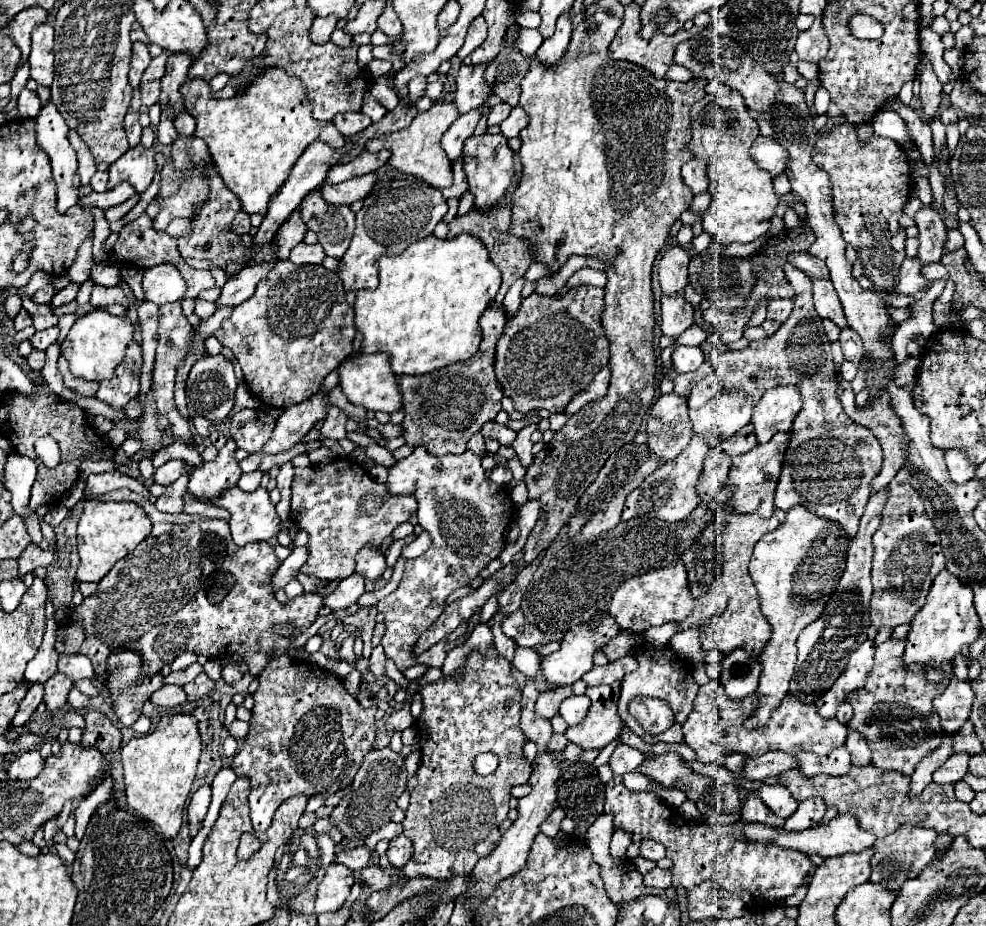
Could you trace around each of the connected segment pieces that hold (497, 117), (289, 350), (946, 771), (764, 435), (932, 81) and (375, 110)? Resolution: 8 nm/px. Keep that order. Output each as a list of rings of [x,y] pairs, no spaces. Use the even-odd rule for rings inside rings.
[[[496,103],[488,113],[488,125],[500,125],[510,115],[510,111],[512,107],[508,103]]]
[[[292,261],[276,263],[270,275],[258,283],[256,293],[242,305],[234,307],[232,315],[214,333],[214,337],[236,355],[244,371],[244,383],[252,395],[276,409],[298,405],[318,393],[326,375],[348,357],[348,345],[352,353],[354,335],[354,309],[350,307],[348,317],[348,301],[338,275],[326,271],[322,265],[296,265]]]
[[[954,753],[944,765],[934,771],[934,783],[958,783],[968,773],[968,759],[966,753]]]
[[[776,387],[762,395],[754,407],[752,423],[758,443],[766,443],[778,431],[790,431],[794,417],[802,409],[802,395],[796,387]]]
[[[922,55],[922,65],[920,65],[918,79],[922,83],[922,87],[920,87],[920,101],[922,101],[924,119],[932,121],[932,117],[936,115],[936,111],[940,107],[940,101],[942,101],[942,83],[934,75],[932,65],[930,65],[926,55]]]
[[[368,91],[366,93],[366,99],[364,99],[364,105],[362,105],[362,111],[372,119],[372,121],[380,121],[384,115],[386,115],[386,109],[372,97],[372,93]]]

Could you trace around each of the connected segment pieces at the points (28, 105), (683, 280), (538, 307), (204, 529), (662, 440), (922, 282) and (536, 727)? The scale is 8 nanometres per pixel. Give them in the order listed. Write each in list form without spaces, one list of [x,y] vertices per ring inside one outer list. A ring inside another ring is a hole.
[[[22,91],[20,97],[18,97],[18,111],[20,111],[20,117],[24,119],[34,119],[38,115],[38,109],[40,109],[40,99],[36,93],[32,91]]]
[[[674,245],[672,249],[666,249],[662,259],[660,259],[660,285],[662,285],[662,293],[676,293],[676,291],[684,291],[684,287],[688,285],[688,263],[690,257],[684,251],[684,247]]]
[[[590,285],[576,287],[568,291],[562,299],[532,293],[528,299],[522,301],[518,315],[506,323],[496,345],[496,379],[504,395],[514,401],[514,409],[518,413],[528,413],[532,409],[562,413],[570,403],[570,395],[582,391],[594,379],[594,375],[604,365],[608,365],[608,339],[600,323],[602,307],[604,291]]]
[[[200,519],[200,521],[188,523],[188,525],[174,525],[174,529],[172,529],[170,533],[164,533],[164,535],[160,535],[160,537],[146,537],[130,555],[126,555],[126,559],[120,559],[120,561],[112,567],[112,571],[98,583],[96,593],[92,593],[90,597],[86,597],[86,599],[82,601],[82,605],[72,611],[70,623],[80,623],[80,621],[82,621],[84,635],[86,635],[82,647],[80,647],[80,653],[86,655],[86,657],[92,661],[94,671],[96,671],[96,677],[98,677],[102,683],[106,683],[106,661],[108,661],[108,655],[110,655],[110,653],[120,653],[120,651],[126,651],[126,649],[134,651],[134,653],[140,655],[140,659],[142,659],[142,675],[140,675],[140,679],[146,679],[146,677],[150,677],[150,675],[156,675],[164,665],[170,665],[182,651],[192,651],[192,653],[196,653],[196,655],[204,655],[204,657],[208,657],[208,659],[210,659],[210,657],[214,659],[216,655],[220,657],[220,655],[234,655],[234,653],[238,653],[244,661],[248,661],[250,673],[252,673],[252,675],[260,675],[262,669],[264,669],[266,663],[268,663],[268,653],[270,653],[270,649],[276,647],[274,655],[278,657],[278,655],[286,653],[286,647],[296,639],[296,637],[280,637],[280,635],[276,635],[276,633],[274,633],[274,625],[276,625],[276,623],[294,623],[294,625],[298,627],[298,633],[296,633],[296,635],[300,635],[300,633],[304,633],[304,631],[314,623],[314,619],[316,619],[316,615],[318,615],[318,609],[322,607],[322,595],[318,595],[318,593],[304,593],[304,595],[300,595],[298,599],[288,601],[286,605],[280,605],[280,603],[270,595],[270,581],[272,581],[272,573],[274,573],[276,569],[278,569],[278,557],[276,557],[274,547],[272,547],[270,543],[248,543],[248,545],[244,545],[244,547],[238,547],[238,545],[232,541],[228,523],[222,521],[222,519],[214,519],[214,521]],[[258,643],[260,643],[262,649],[260,649],[260,651],[254,651],[254,647],[256,647]]]
[[[660,395],[650,411],[648,447],[662,461],[676,459],[692,439],[688,401],[682,395]]]
[[[906,257],[900,269],[898,283],[896,283],[896,293],[916,295],[918,291],[922,291],[928,285],[928,281],[922,277],[920,269],[922,269],[922,263],[918,257]]]
[[[526,679],[522,701],[520,701],[522,703],[520,725],[522,725],[522,731],[526,733],[526,737],[538,745],[538,751],[546,751],[548,739],[552,735],[552,727],[550,727],[548,719],[542,719],[536,715],[536,711],[534,711],[536,697],[538,697],[538,689],[534,689],[534,681]]]

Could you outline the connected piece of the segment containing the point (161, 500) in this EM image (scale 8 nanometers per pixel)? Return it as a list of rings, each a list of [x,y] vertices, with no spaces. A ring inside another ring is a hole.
[[[182,475],[178,481],[174,481],[172,485],[166,487],[164,495],[160,495],[156,499],[156,507],[164,513],[180,513],[184,509],[184,491],[188,487],[188,481],[190,481],[190,475]]]

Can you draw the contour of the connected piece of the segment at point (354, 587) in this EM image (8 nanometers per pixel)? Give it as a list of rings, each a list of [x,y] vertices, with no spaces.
[[[352,575],[340,581],[338,587],[324,597],[324,605],[332,609],[344,609],[348,605],[354,605],[362,593],[364,593],[364,575]]]

